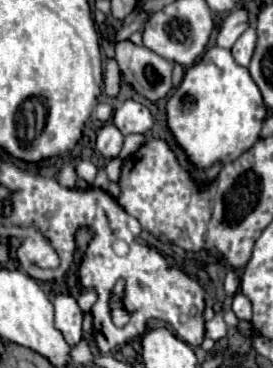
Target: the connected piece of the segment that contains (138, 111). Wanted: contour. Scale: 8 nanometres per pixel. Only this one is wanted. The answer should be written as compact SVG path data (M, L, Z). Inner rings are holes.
M125 100L121 106L115 108L113 114L113 124L121 130L123 136L127 134L145 134L153 126L153 118L147 106L135 102L135 100Z

